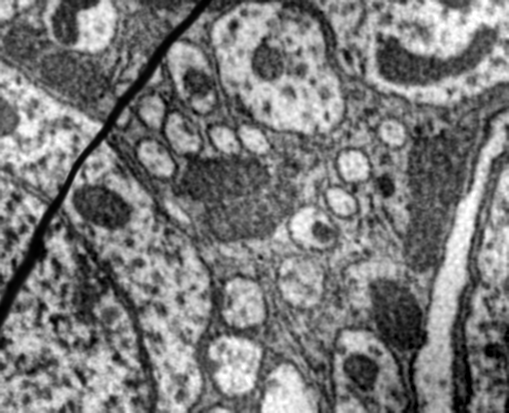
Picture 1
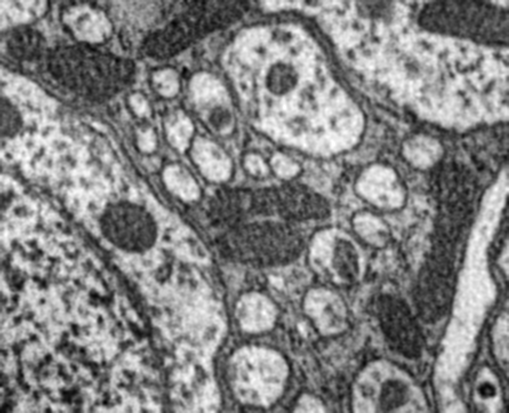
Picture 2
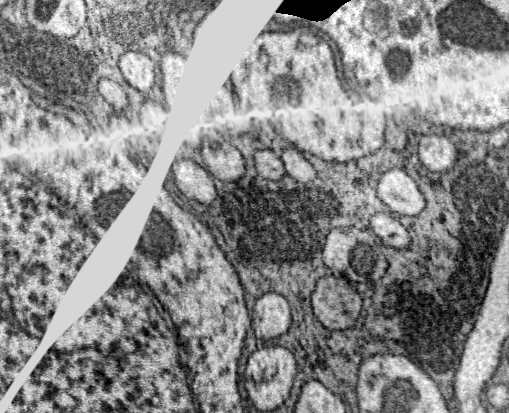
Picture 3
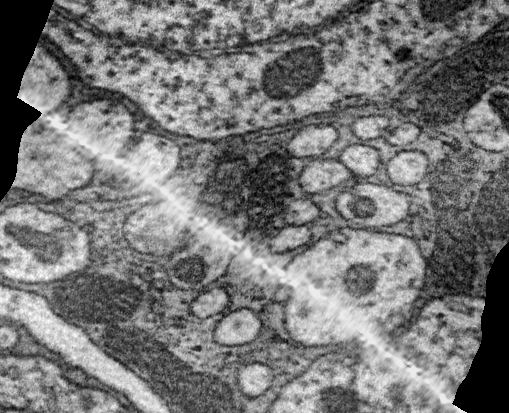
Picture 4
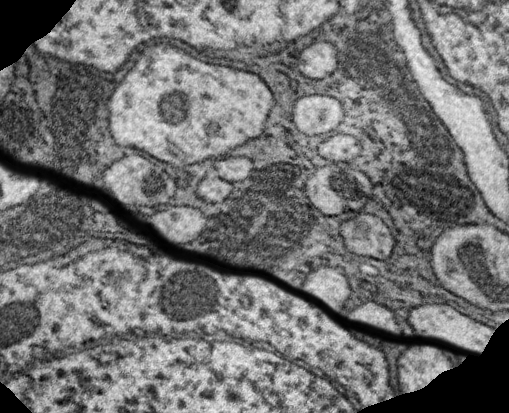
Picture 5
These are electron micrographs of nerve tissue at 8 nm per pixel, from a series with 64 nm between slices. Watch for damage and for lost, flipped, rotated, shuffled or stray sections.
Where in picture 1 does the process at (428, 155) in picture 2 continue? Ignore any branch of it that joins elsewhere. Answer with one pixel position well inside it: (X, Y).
(394, 133)

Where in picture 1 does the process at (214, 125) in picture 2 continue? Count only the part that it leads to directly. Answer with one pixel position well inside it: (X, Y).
(193, 81)

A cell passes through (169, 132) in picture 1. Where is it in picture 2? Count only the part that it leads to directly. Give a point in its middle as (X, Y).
(216, 166)

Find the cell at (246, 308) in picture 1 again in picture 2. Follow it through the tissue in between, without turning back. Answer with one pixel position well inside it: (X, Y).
(257, 314)

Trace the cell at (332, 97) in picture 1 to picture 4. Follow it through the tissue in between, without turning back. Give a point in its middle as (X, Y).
(364, 284)

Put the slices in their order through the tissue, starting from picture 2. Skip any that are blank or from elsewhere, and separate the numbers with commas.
2, 5, 3, 4, 1

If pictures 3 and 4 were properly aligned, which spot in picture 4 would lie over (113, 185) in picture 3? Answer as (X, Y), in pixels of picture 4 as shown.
(321, 76)

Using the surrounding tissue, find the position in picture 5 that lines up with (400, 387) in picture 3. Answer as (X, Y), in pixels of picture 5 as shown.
(461, 254)

